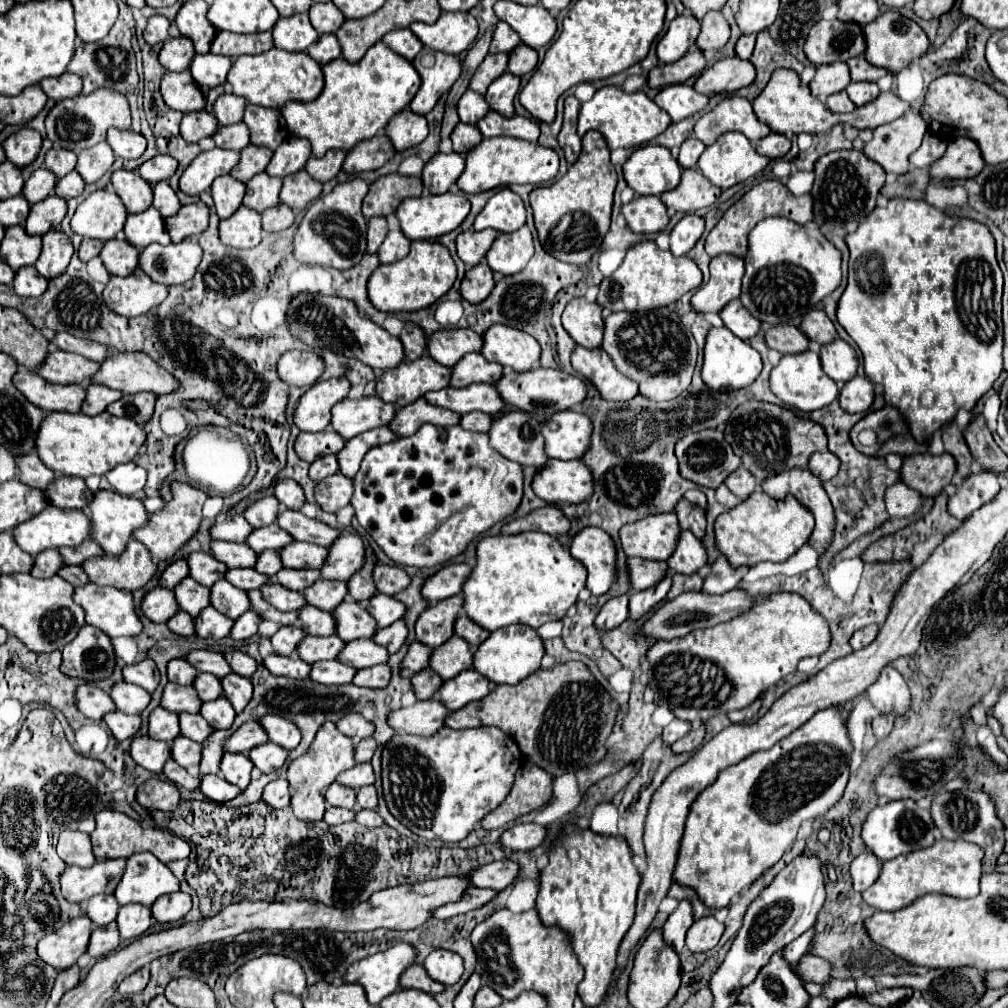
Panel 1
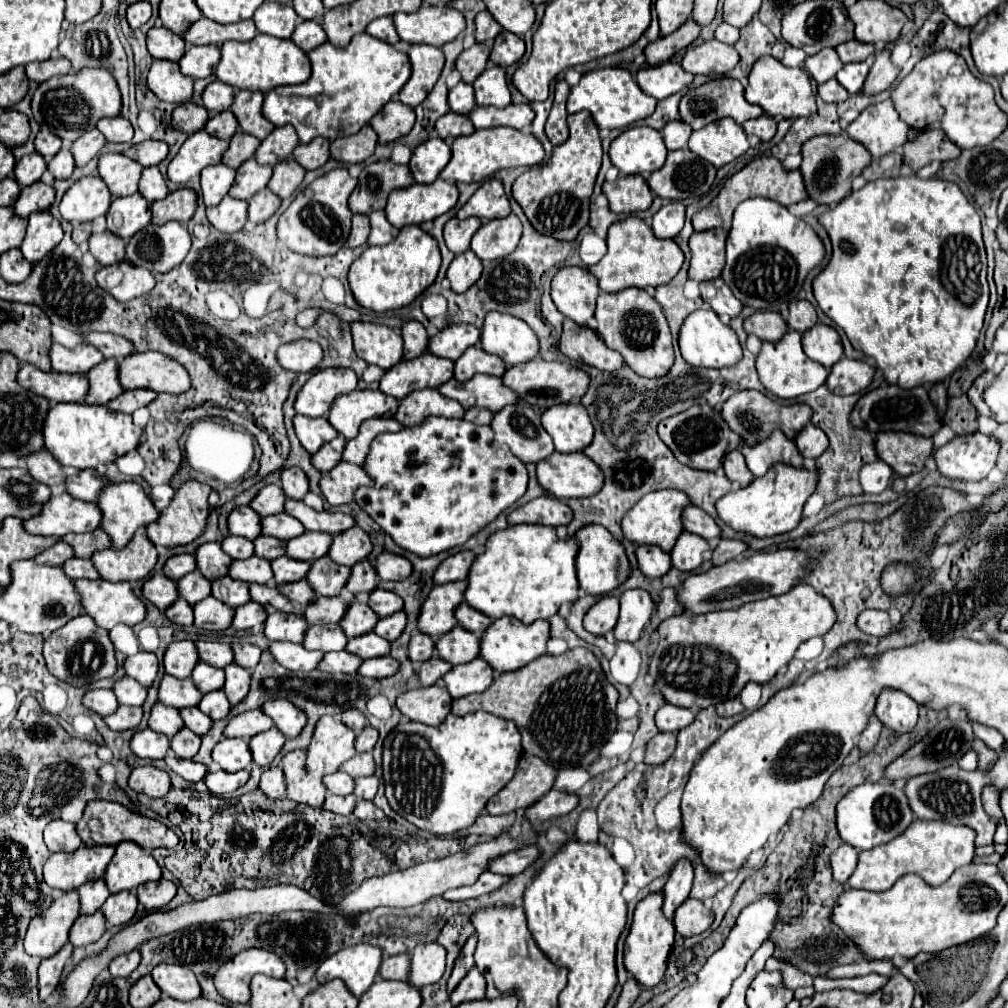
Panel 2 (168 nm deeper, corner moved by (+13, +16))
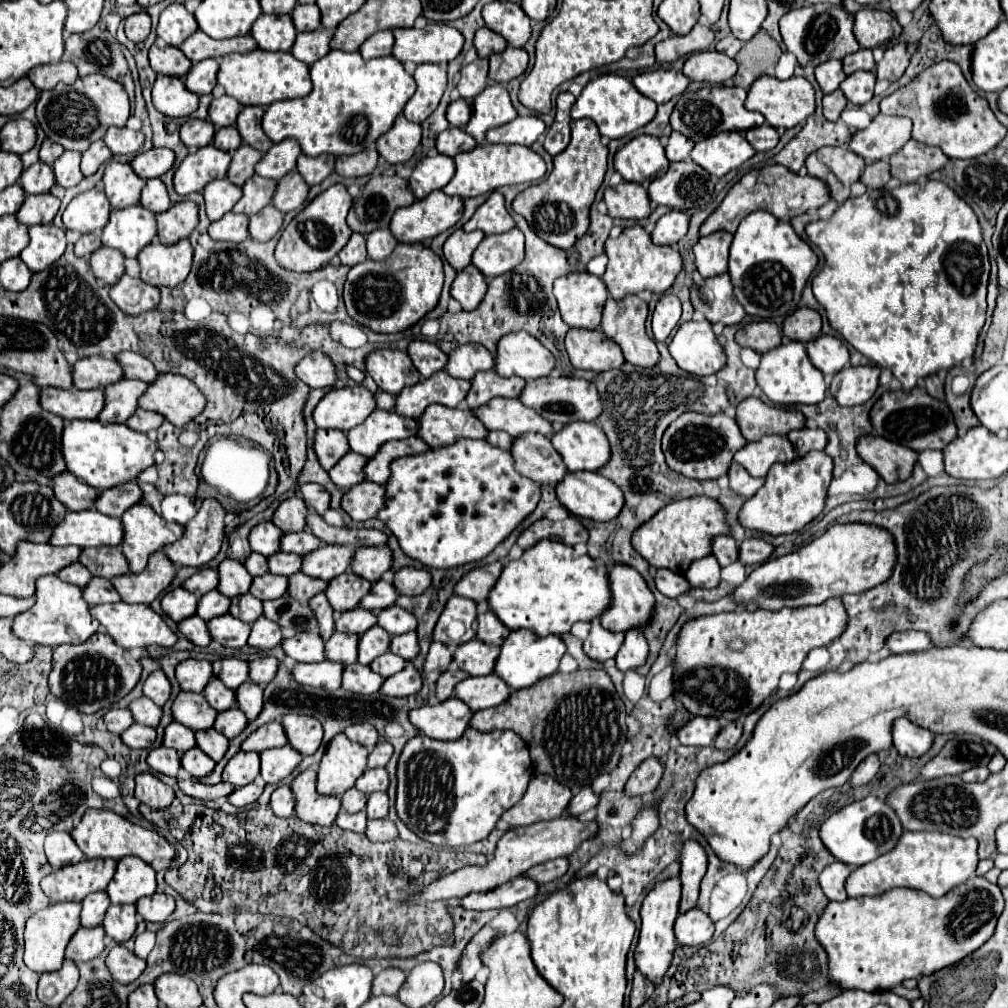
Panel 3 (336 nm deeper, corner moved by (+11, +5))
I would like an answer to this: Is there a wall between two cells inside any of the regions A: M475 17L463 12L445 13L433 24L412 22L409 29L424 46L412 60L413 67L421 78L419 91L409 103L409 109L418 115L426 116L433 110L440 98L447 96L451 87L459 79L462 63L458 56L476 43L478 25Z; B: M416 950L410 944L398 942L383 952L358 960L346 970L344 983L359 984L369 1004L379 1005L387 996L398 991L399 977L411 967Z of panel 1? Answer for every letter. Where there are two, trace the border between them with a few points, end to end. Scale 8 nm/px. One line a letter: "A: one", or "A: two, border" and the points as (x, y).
A: two, border (424, 47), (426, 45), (437, 51), (457, 57)
B: one

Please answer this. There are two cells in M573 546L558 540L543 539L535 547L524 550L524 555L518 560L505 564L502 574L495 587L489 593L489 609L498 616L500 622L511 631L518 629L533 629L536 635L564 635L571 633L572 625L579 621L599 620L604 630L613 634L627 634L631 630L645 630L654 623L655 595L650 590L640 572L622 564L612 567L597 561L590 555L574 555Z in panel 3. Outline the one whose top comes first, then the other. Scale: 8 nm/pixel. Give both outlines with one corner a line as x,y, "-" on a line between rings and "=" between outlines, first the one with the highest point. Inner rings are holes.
543,539
536,543
535,547
524,550
524,555
520,559
505,564
498,582
489,593
487,602
489,609
498,616
500,622
511,631
533,629
539,636
561,636
571,633
574,623
597,620
611,607
610,567
590,555
574,555
572,547
558,540
=
622,564
610,567
610,588
612,592
611,607
598,618
604,630
613,631
613,634
627,634
631,630
645,630
654,623
655,595
650,590
640,572

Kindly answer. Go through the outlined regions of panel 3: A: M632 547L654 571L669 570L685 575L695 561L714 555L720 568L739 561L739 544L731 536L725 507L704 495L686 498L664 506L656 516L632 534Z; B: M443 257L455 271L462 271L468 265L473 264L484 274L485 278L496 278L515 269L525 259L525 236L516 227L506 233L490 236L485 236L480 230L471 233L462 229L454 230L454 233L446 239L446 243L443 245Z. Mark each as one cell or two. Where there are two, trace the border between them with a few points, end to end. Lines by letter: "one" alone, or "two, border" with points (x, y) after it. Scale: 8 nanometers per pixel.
A: two, border (730, 536), (719, 535), (715, 537), (711, 545), (713, 553)
B: two, border (485, 236), (472, 254), (472, 263)

